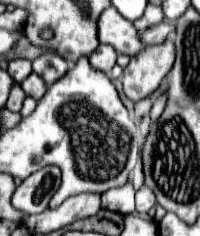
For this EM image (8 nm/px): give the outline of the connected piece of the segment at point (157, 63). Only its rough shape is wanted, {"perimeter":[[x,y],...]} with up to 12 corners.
{"perimeter":[[149,45],[123,71],[135,103],[155,93],[171,71],[175,47]]}

